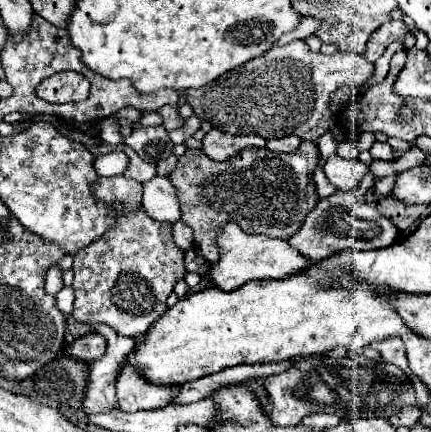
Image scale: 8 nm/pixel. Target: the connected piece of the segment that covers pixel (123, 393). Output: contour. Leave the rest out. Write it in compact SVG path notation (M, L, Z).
M123 367L117 379L119 409L125 413L133 413L139 409L161 409L169 405L169 397L177 393L177 387L147 383L133 367Z

